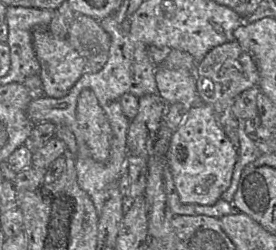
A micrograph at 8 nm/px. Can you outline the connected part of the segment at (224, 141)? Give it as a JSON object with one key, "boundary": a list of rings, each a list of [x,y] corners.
{"boundary":[[[203,102],[192,106],[183,123],[174,131],[167,151],[167,163],[180,200],[185,204],[216,204],[230,186],[236,161],[237,150],[218,124],[211,108]]]}

